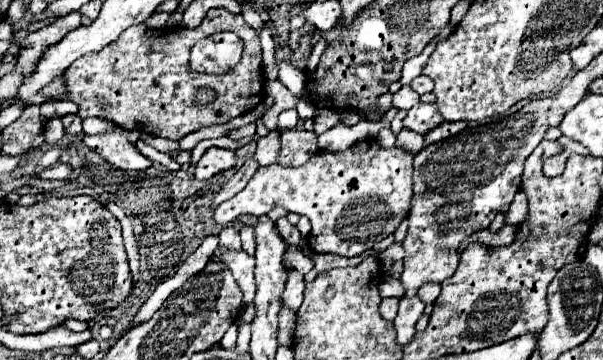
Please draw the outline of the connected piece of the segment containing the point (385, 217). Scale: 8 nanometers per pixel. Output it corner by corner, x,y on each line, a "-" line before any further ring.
374,138
356,142
344,152
318,152
298,168
280,164
258,168
248,186
234,198
222,202
214,220
228,224
242,214
262,216
282,206
288,212
308,216
312,230
308,244
316,254
340,254
346,258
360,256
370,250
378,236
394,234
410,212
412,192
412,160
414,154
394,146
382,148

